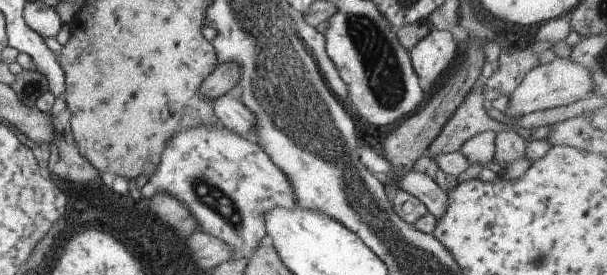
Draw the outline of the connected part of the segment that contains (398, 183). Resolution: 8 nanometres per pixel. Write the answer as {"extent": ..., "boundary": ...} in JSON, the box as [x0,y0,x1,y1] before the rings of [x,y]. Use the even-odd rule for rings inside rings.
{"extent":[394,171,449,221],"boundary":[[[410,171],[402,178],[395,177],[394,187],[418,197],[437,221],[445,215],[449,199],[447,193],[442,191],[428,175]]]}

